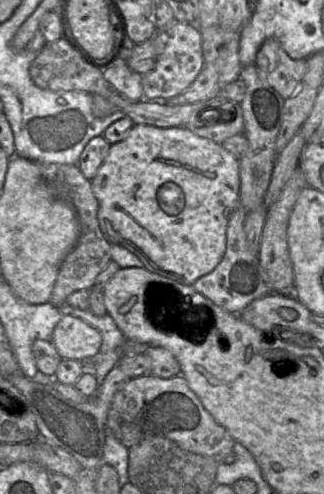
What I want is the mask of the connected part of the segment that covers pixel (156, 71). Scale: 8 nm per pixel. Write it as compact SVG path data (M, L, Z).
M175 21L166 30L156 30L150 37L156 51L154 68L141 76L146 100L170 100L184 92L196 79L204 64L202 38L196 24Z

